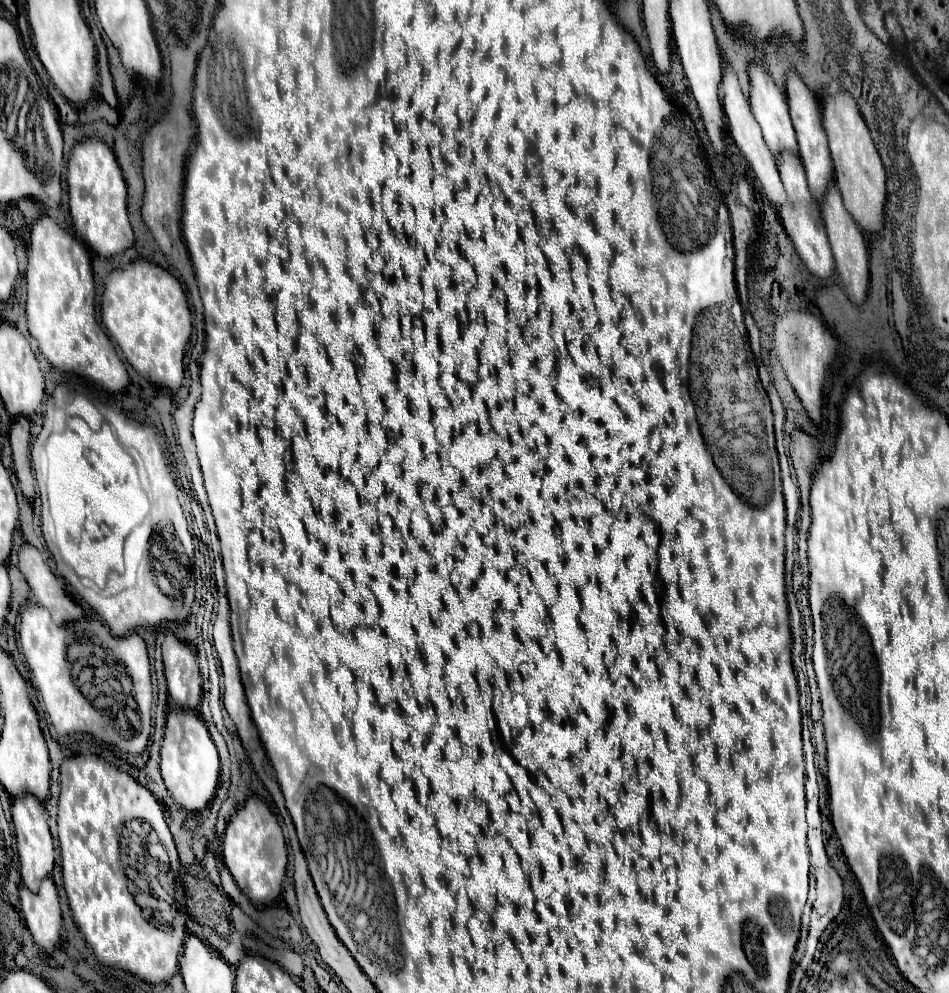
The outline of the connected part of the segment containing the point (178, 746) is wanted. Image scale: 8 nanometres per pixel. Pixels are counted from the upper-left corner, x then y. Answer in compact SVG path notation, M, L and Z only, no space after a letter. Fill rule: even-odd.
M172 708L164 726L164 740L160 748L160 772L168 792L174 802L184 810L202 810L216 792L220 780L220 762L218 750L202 722L202 718L194 710Z

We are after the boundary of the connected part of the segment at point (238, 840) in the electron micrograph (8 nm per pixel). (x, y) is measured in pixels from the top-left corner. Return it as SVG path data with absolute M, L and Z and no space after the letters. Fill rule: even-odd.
M250 796L244 804L230 816L224 838L222 838L224 864L234 876L236 884L246 892L252 904L270 904L282 890L282 880L286 872L286 842L278 826L276 816L264 804L264 800Z

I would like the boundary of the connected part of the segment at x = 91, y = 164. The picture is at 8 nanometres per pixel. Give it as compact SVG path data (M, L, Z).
M86 138L76 142L68 160L68 194L70 214L76 236L82 238L96 254L116 256L134 244L132 226L128 222L126 182L112 148L102 138Z

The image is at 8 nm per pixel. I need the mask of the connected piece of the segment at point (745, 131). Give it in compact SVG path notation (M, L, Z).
M722 60L724 64L724 84L720 84L720 102L724 104L724 118L728 122L728 128L730 128L730 134L736 142L736 146L742 150L742 154L746 156L746 160L750 162L752 166L752 172L756 176L756 182L760 186L760 190L766 194L766 198L772 202L772 206L776 210L780 210L782 202L786 200L786 192L784 192L784 186L780 182L780 176L778 176L778 168L776 168L776 162L772 158L772 154L768 152L768 146L764 144L764 138L762 138L762 132L760 132L760 126L756 124L752 112L750 112L750 106L746 102L746 96L742 94L740 90L740 84L738 84L738 78L736 78L736 72L734 68Z

